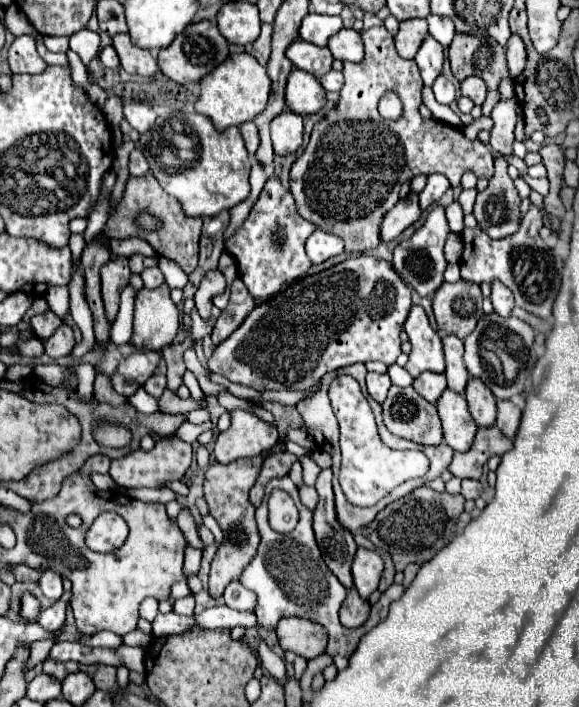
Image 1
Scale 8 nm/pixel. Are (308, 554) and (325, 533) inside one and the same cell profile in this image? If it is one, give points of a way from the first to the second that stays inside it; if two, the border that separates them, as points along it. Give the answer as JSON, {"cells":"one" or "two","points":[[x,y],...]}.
{"cells":"two","points":[[313,513],[313,529],[322,558],[326,566],[330,568],[336,575],[336,578],[342,583],[346,592]]}

